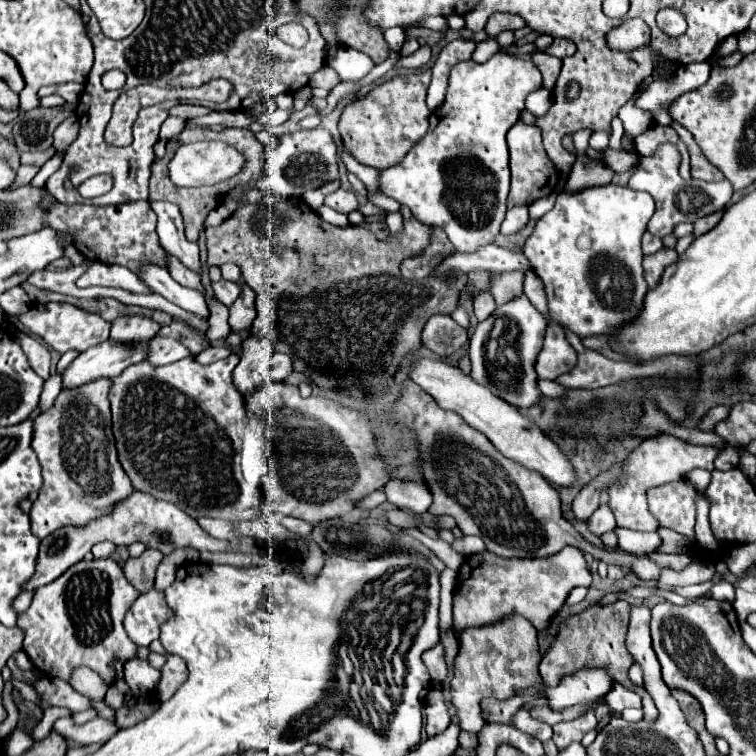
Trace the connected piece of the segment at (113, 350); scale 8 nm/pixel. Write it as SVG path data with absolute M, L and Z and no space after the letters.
M102 342L78 354L62 372L62 388L76 388L98 378L116 378L126 366L144 360L144 346Z

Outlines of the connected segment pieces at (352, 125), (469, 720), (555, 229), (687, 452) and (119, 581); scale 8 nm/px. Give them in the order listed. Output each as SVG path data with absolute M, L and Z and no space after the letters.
M430 72L406 74L388 80L386 84L374 88L368 96L344 108L338 130L342 146L360 164L388 168L396 166L404 154L426 134L430 110L426 106L426 88L430 84Z
M508 614L506 618L500 618L486 626L468 626L460 630L460 648L454 658L454 678L450 684L450 694L462 730L468 730L472 734L478 734L482 730L485 722L479 715L479 704L484 696L502 700L514 696L526 686L534 686L540 682L538 667L542 655L537 636L536 628L520 614Z
M594 186L576 194L562 192L558 196L556 206L536 222L534 232L524 244L524 254L530 268L546 286L548 314L552 322L568 328L578 338L586 338L604 334L604 330L612 330L612 326L620 326L620 322L628 322L628 318L634 318L640 312L640 302L648 290L642 276L644 254L640 250L640 238L652 214L654 200L648 194L630 190L626 186Z
M660 434L660 436L644 440L628 456L620 478L608 490L608 494L610 494L608 506L612 508L618 526L640 532L657 531L660 524L647 507L646 492L650 488L656 488L656 486L662 486L662 484L684 480L686 474L694 468L710 470L710 464L714 464L716 454L718 454L718 450L712 448L712 446L694 446L694 444L688 444L686 440L680 440L672 434Z
M94 558L90 562L82 560L80 564L74 564L68 572L64 572L60 578L56 578L54 582L34 590L30 608L18 614L18 626L24 630L24 652L44 676L70 682L76 666L88 666L94 672L98 672L108 686L112 686L116 682L116 670L112 668L112 664L116 660L128 662L136 658L138 646L128 638L122 622L138 596L140 592L126 580L122 568L114 558L102 558L102 560Z

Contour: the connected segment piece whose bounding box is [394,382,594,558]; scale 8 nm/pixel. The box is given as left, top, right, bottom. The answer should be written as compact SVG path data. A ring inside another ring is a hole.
M406 382L402 400L396 404L394 414L398 420L414 424L416 428L420 440L424 478L434 496L434 502L428 510L430 514L434 516L448 514L456 518L456 524L464 534L480 536L492 554L506 558L548 558L568 544L594 554L594 546L588 544L580 536L580 532L576 532L576 528L562 516L558 492L542 478L542 474L532 472L510 458L504 458L480 430L472 428L456 412L440 410L434 398L426 394L420 386L416 386L414 382Z

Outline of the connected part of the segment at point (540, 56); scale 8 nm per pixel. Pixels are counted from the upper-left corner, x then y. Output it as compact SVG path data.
M534 52L532 62L542 72L542 86L546 90L552 90L556 78L558 78L558 72L562 68L562 60L558 60L558 58L554 58L554 56L546 54L546 52Z

